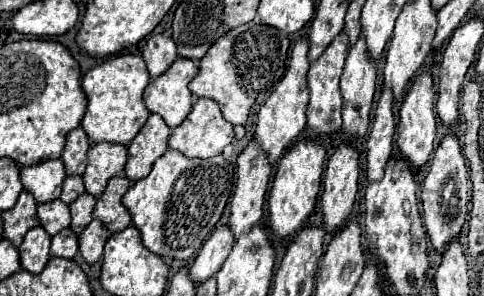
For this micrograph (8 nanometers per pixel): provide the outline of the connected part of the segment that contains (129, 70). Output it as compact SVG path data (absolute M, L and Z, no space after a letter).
M121 54L93 66L83 76L83 90L87 94L87 112L81 126L93 142L129 144L149 118L149 110L143 100L143 92L149 84L149 72L145 60L135 54Z

